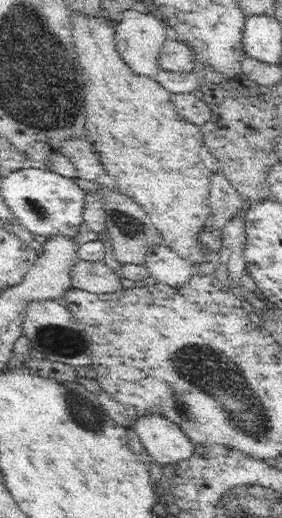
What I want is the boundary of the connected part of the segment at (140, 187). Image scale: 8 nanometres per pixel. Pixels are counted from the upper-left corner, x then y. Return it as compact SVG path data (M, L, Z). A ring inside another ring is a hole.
M73 16L72 24L74 44L87 83L87 117L83 137L98 157L107 181L141 206L143 213L156 227L160 242L187 261L194 271L201 263L214 261L211 243L206 243L209 235L215 235L214 223L210 220L209 179L220 170L218 159L207 149L199 127L173 110L173 104L169 102L170 94L153 77L131 73L117 54L112 38L113 28L103 17L82 19Z

